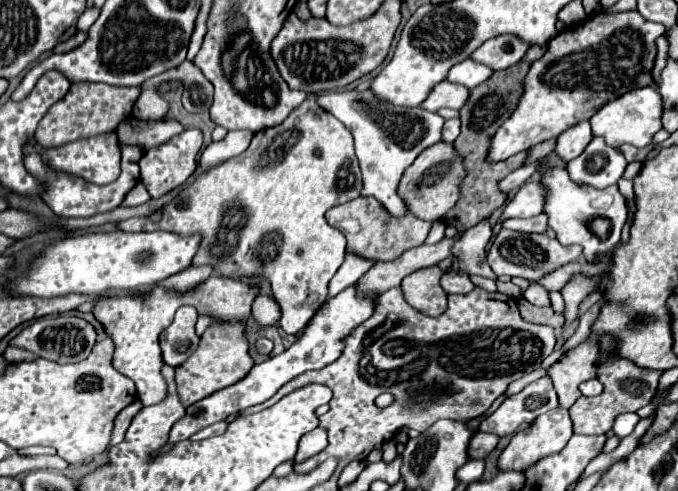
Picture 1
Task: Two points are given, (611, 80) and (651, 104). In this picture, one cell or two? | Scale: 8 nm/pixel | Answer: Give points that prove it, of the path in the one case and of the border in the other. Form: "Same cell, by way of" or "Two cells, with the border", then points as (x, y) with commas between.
Two cells, with the border (589, 121), (608, 101), (613, 101), (620, 97), (620, 95), (632, 91), (632, 89), (653, 85)

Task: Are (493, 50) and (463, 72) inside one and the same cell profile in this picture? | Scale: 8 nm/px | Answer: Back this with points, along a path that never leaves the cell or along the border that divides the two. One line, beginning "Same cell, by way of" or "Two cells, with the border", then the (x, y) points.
Two cells, with the border (469, 58), (476, 60), (478, 63), (483, 63), (484, 65), (491, 67), (493, 71)

